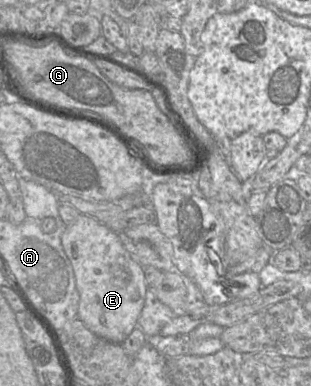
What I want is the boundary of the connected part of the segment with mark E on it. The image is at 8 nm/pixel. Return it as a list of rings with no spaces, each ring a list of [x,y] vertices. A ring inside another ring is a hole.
[[[84,214],[65,225],[60,236],[79,293],[79,318],[97,336],[121,344],[138,327],[148,286],[144,267],[128,252],[118,233]]]

